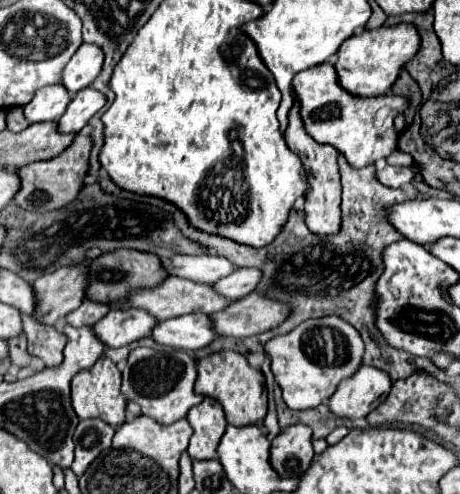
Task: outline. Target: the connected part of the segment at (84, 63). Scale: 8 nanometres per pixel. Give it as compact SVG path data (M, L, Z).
M82 43L62 71L62 85L68 89L68 93L76 95L80 89L92 85L102 69L102 61L104 53L100 53L98 47Z

